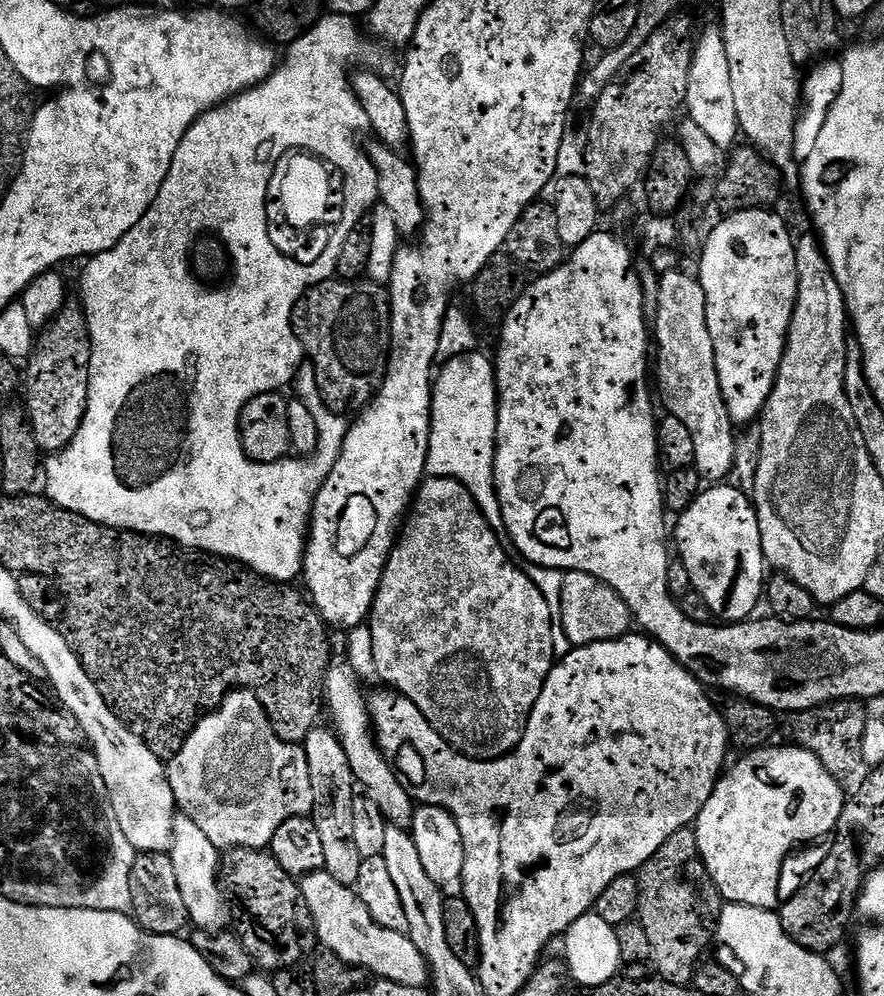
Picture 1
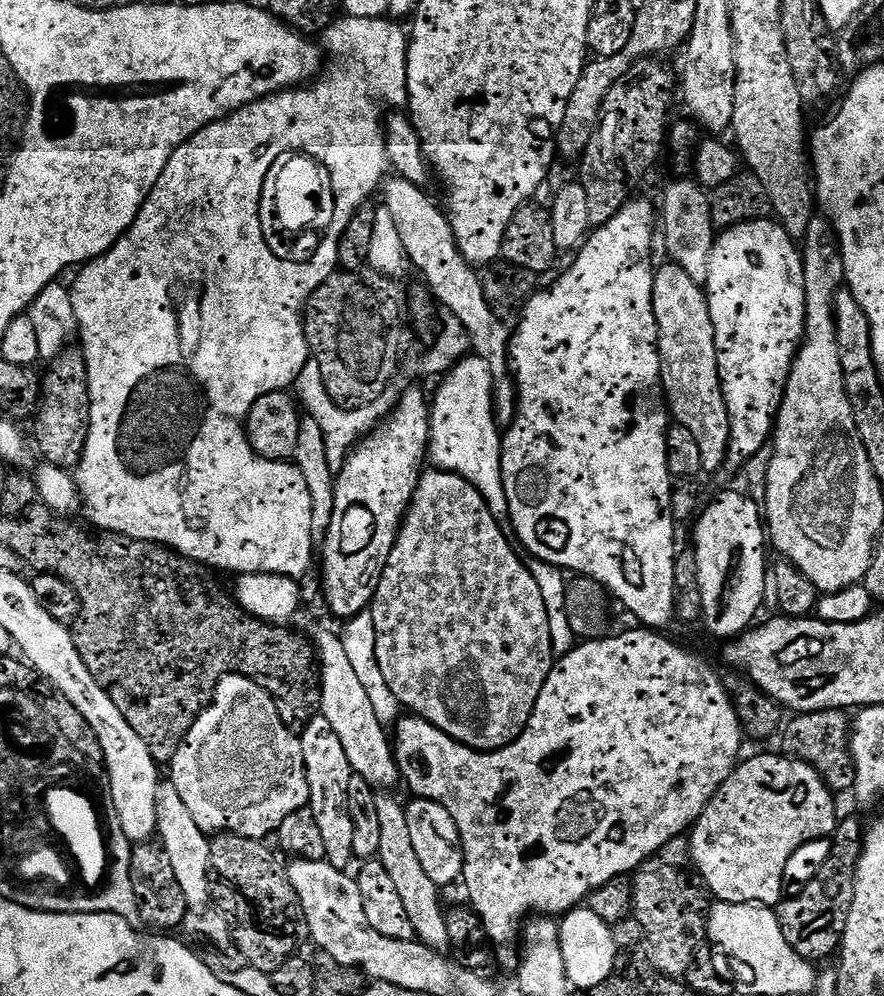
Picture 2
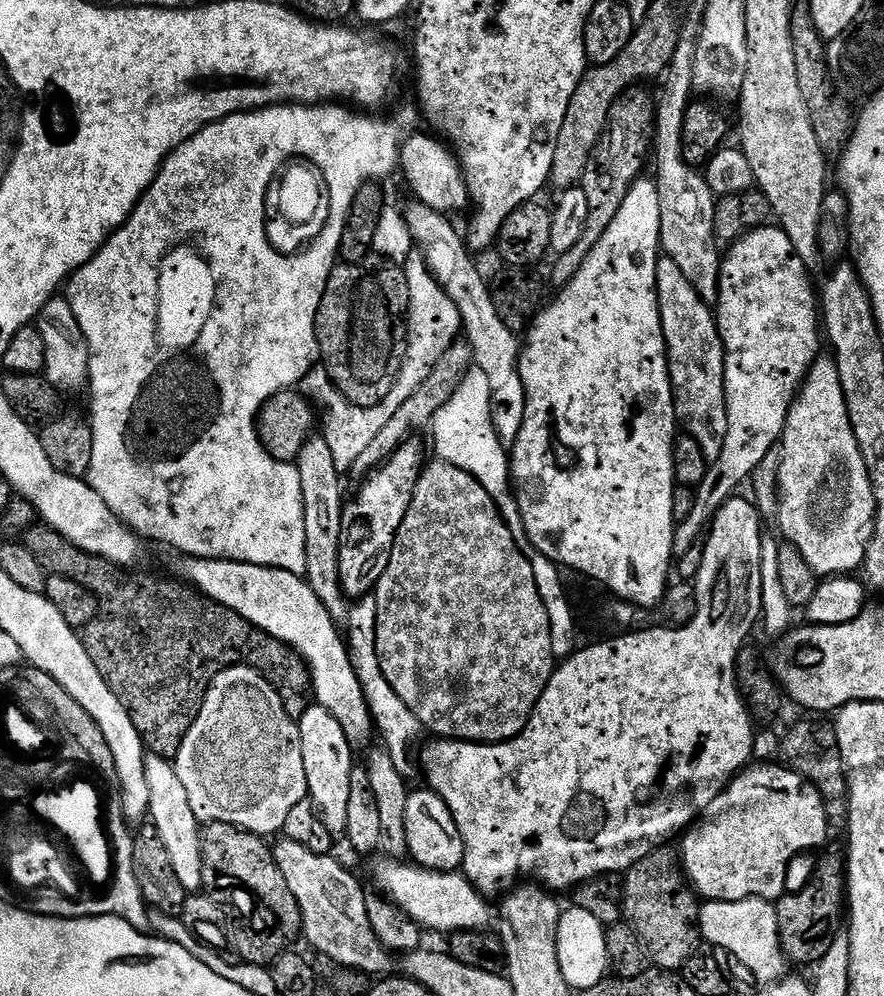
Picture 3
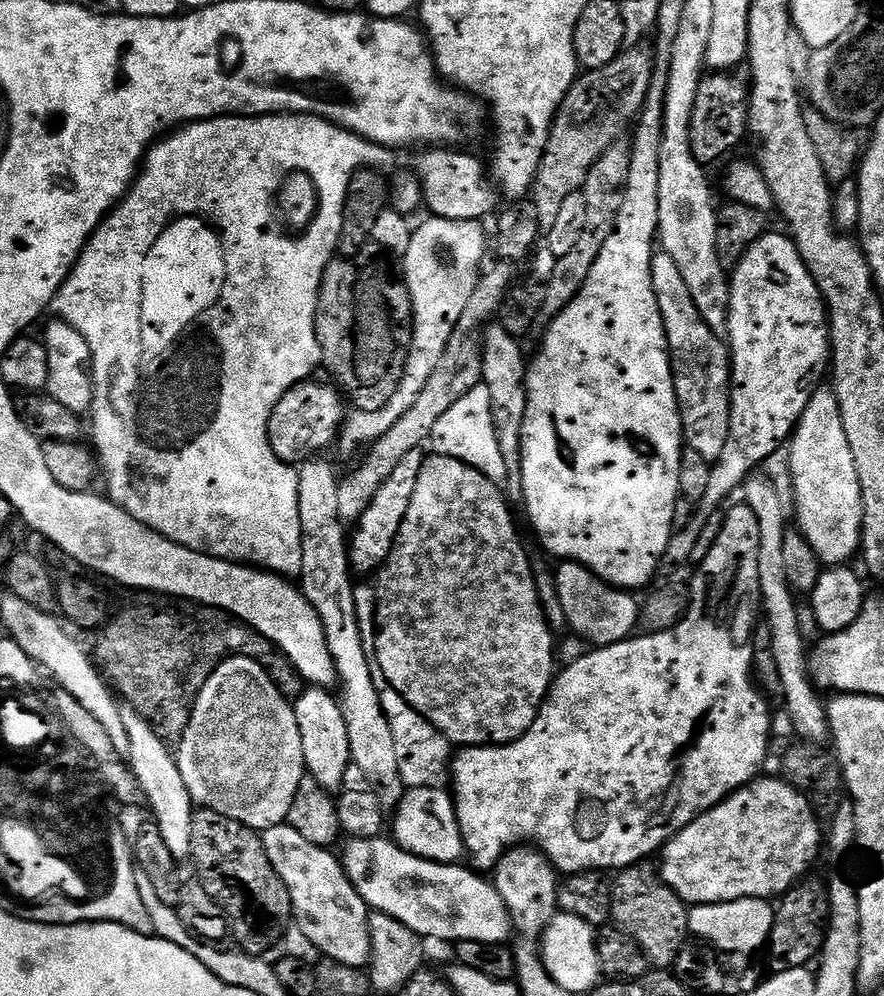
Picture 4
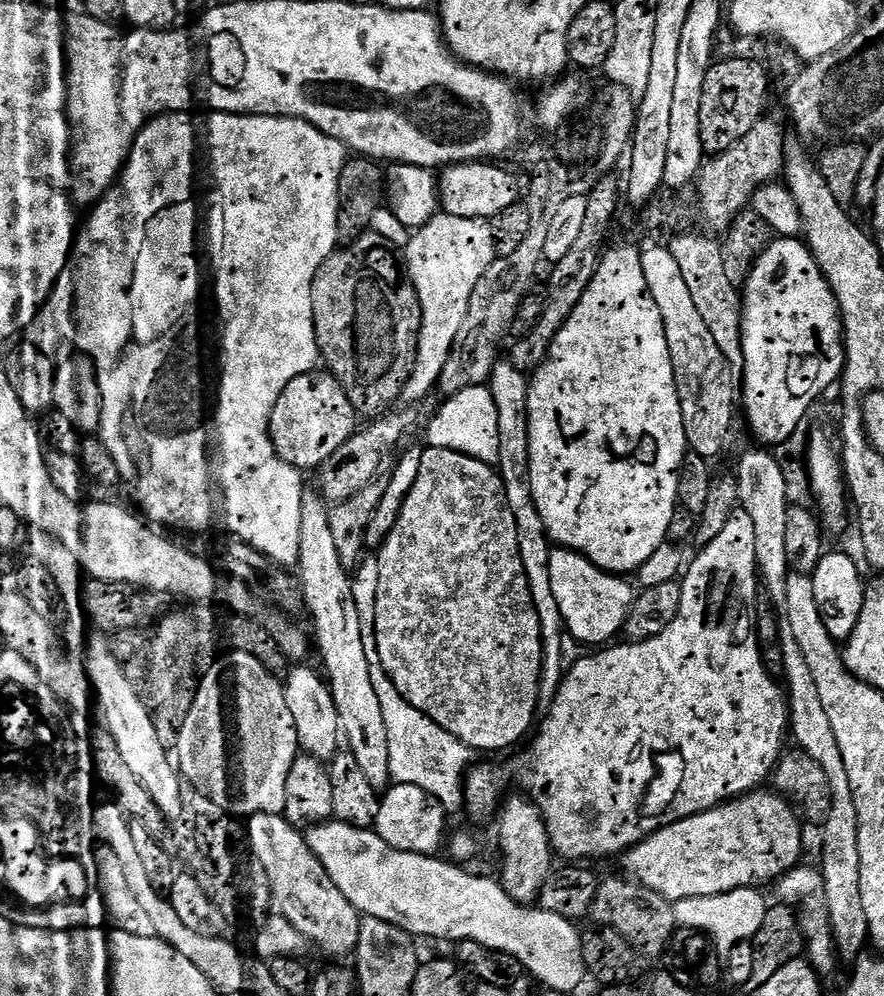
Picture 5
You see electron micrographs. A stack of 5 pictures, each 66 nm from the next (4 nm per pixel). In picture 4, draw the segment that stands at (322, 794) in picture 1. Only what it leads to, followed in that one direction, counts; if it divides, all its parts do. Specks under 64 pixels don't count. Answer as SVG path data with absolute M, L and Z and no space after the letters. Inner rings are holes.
M312 686L307 690L309 692L302 693L297 700L294 700L298 730L302 730L304 767L307 775L316 780L320 788L336 790L341 787L344 774L352 763L350 734L346 730L346 722L337 697L331 691L319 686Z

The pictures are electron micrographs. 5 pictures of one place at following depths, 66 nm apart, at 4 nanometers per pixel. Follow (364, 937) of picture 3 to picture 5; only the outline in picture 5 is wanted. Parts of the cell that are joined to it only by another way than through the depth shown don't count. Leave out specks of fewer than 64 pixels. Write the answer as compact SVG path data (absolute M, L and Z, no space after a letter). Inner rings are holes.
M260 812L257 816L247 817L246 835L252 855L259 860L262 870L266 870L275 907L280 907L277 908L279 915L286 917L304 935L305 941L312 943L313 940L322 951L329 952L332 958L351 957L356 950L362 913L352 905L350 898L346 898L346 894L342 894L342 890L338 890L338 886L334 886L334 878L326 874L326 866L322 866L322 862L318 862L310 850L305 833L284 819L283 815L267 816Z

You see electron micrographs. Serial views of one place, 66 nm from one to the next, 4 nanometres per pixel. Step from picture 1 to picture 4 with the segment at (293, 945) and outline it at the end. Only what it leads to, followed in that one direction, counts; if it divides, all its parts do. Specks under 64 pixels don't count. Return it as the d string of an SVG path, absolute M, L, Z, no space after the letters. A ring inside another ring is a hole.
M196 810L192 814L190 842L190 864L194 872L204 872L204 880L220 880L220 876L236 880L240 888L248 888L248 892L252 892L252 904L256 904L256 912L260 912L264 920L270 920L276 928L284 926L287 920L289 923L292 916L290 896L274 866L270 866L270 858L266 858L264 842L257 829L248 828L217 812Z

